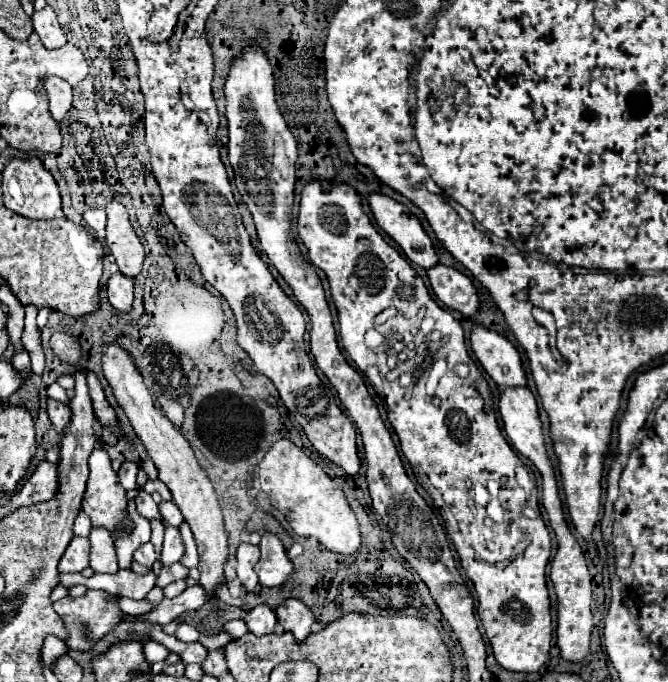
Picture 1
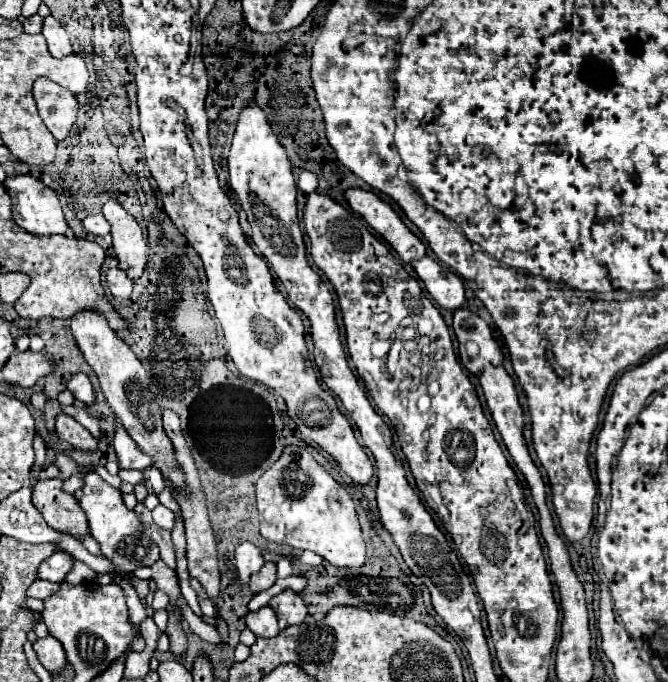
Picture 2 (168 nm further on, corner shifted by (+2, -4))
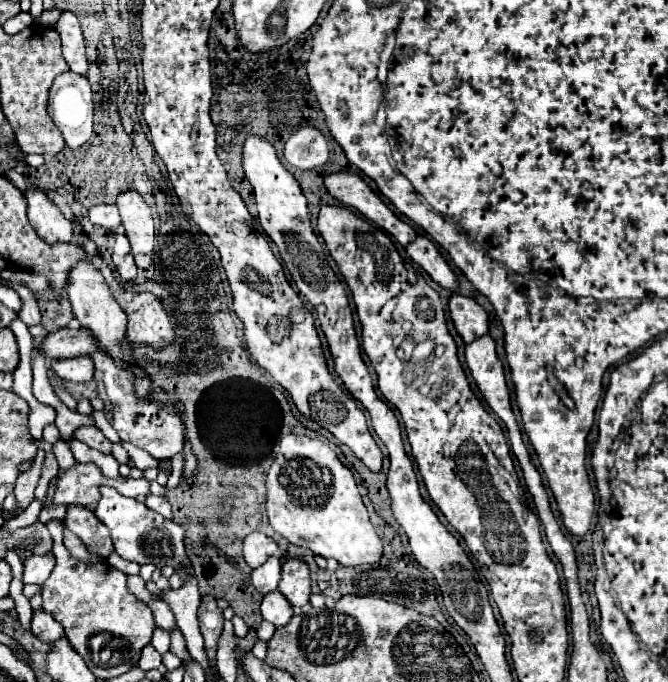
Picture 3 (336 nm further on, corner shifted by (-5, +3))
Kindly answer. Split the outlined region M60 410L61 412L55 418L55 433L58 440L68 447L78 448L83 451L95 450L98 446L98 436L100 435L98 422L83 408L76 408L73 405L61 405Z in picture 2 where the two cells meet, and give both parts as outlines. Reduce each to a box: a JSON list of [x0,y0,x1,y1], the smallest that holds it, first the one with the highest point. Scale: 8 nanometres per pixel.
[[60,405,100,439],[55,412,98,451]]

